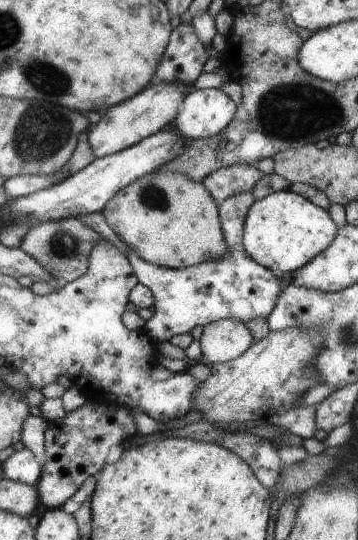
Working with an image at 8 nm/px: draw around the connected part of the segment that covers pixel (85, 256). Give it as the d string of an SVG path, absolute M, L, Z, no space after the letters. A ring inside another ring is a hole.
M71 216L62 220L43 222L31 228L25 235L21 248L40 261L54 278L65 279L68 284L88 273L93 250L101 241L102 237L95 229L77 219L77 216Z

